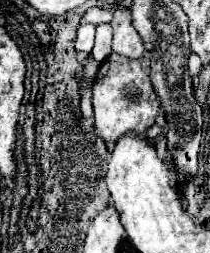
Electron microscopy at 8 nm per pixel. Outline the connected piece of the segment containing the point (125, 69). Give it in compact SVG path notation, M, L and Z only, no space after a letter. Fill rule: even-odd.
M111 54L95 76L91 102L95 110L95 132L105 144L113 144L129 132L145 134L159 114L159 100L149 80L149 58L143 56L139 60L129 60L119 54Z

